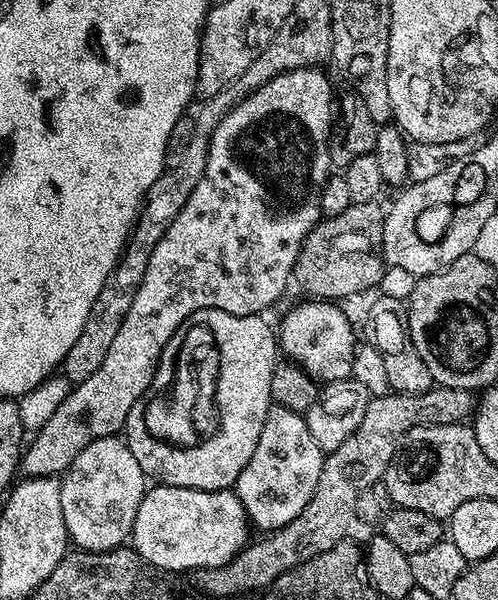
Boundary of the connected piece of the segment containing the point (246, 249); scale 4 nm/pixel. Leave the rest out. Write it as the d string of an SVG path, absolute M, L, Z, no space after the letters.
M305 67L303 69L289 69L286 73L280 73L276 77L270 78L270 80L265 83L264 85L258 87L257 89L253 90L252 93L249 93L248 97L245 98L244 101L239 101L233 109L225 115L224 118L220 120L219 123L216 125L215 131L212 133L212 137L209 139L209 151L206 155L206 165L205 171L202 175L201 179L198 180L197 186L194 187L193 193L190 195L188 199L186 199L185 205L182 207L181 211L177 216L173 219L173 221L169 225L169 229L165 231L165 234L162 235L161 241L157 244L156 247L153 248L153 253L150 255L149 262L146 264L146 271L145 274L142 275L141 285L137 289L137 293L133 297L133 301L130 303L130 309L126 311L125 318L122 319L121 326L118 327L118 335L114 338L114 343L111 344L110 349L106 353L106 359L102 360L102 363L98 366L98 371L94 371L92 375L86 380L77 384L75 388L72 390L73 393L68 393L65 395L64 398L61 399L60 402L56 405L56 410L51 410L48 413L48 419L43 427L35 434L36 442L33 443L32 446L29 444L27 448L23 450L21 459L20 459L20 469L22 470L23 476L25 478L30 477L50 477L53 475L60 475L67 470L68 466L72 464L74 458L76 458L79 453L86 448L87 445L90 444L91 441L97 441L98 439L102 439L103 437L111 437L113 435L119 434L121 430L125 428L128 416L130 415L130 411L134 407L134 403L138 403L138 399L145 393L146 390L150 387L150 383L152 382L152 377L156 374L156 365L160 362L160 352L164 350L166 347L166 343L172 338L174 335L174 331L179 327L184 320L188 318L188 316L192 313L197 313L198 311L202 311L203 309L221 309L222 311L226 311L230 315L238 315L239 317L254 317L260 314L263 314L265 311L263 309L268 309L271 307L272 304L275 303L276 300L279 299L280 296L284 293L284 288L287 285L290 285L290 278L292 275L292 268L296 266L296 256L300 253L300 248L304 243L305 237L308 236L308 233L312 229L312 226L317 224L318 221L318 209L315 204L312 205L308 202L308 180L311 179L312 173L324 173L327 174L329 172L328 169L328 136L331 133L334 133L334 115L332 119L332 85L328 82L328 77L326 74L323 73L322 68L320 67Z

